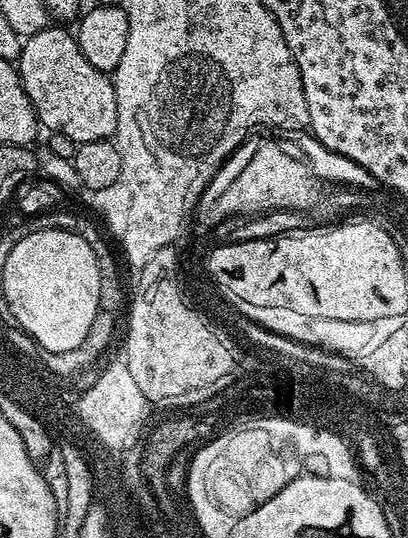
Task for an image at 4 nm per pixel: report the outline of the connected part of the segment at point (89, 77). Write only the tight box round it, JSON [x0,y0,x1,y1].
[20,25,118,145]

